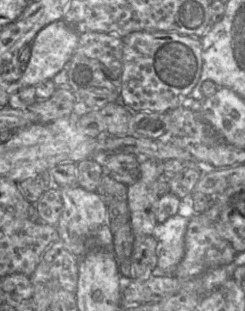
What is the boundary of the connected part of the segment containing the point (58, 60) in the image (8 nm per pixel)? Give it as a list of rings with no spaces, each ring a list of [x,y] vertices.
[[[63,19],[41,29],[31,43],[31,56],[20,78],[20,90],[52,80],[68,64],[78,38],[79,34]]]

